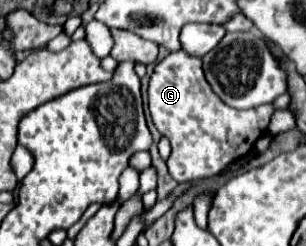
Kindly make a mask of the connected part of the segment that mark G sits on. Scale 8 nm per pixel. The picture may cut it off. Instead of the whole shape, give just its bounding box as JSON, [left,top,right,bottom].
[148,51,274,183]

